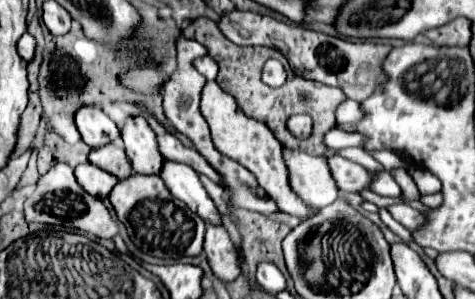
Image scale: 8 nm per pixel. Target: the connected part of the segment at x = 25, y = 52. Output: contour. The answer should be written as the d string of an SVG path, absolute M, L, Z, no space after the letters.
M25 32L25 34L19 38L17 50L19 50L19 56L21 56L23 60L31 62L31 60L33 60L33 56L35 56L35 38L33 38L31 34L27 34L27 32Z

